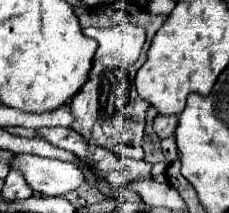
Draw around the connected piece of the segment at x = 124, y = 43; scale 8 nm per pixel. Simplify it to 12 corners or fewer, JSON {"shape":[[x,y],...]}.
{"shape":[[135,24],[83,28],[101,56],[139,60],[145,30]]}

